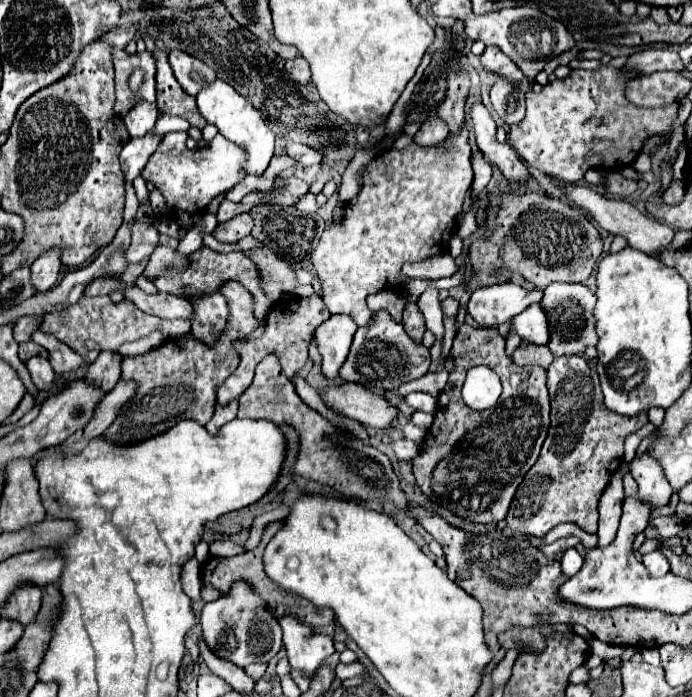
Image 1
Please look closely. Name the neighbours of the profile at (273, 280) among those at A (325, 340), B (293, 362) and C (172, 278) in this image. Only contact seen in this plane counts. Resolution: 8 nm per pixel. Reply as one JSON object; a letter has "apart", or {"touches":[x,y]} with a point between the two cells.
{"A":"apart","B":{"touches":[282,298]},"C":{"touches":[260,277]}}

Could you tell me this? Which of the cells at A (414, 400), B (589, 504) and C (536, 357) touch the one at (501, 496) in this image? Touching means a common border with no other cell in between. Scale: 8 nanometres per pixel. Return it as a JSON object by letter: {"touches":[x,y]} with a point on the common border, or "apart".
{"A":{"touches":[437,405]},"B":{"touches":[542,444]},"C":{"touches":[527,365]}}

